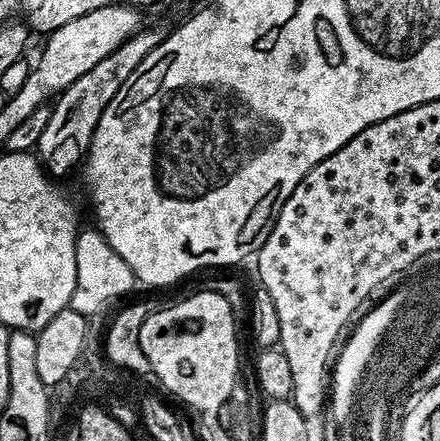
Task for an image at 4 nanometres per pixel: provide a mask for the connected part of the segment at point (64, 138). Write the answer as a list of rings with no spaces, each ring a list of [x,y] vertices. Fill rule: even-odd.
[[[147,28],[136,32],[126,42],[122,42],[122,46],[118,46],[118,50],[102,58],[102,62],[98,62],[94,70],[86,70],[82,78],[75,80],[69,88],[65,88],[55,97],[51,105],[50,122],[46,122],[46,130],[42,130],[42,138],[38,138],[34,149],[35,155],[49,177],[64,176],[76,163],[77,167],[85,159],[92,135],[98,126],[98,118],[102,118],[102,110],[106,110],[110,98],[118,94],[122,82],[126,82],[126,78],[134,74],[138,62],[142,62],[142,58],[146,58],[150,50],[160,45],[161,33],[158,34],[154,29]]]

